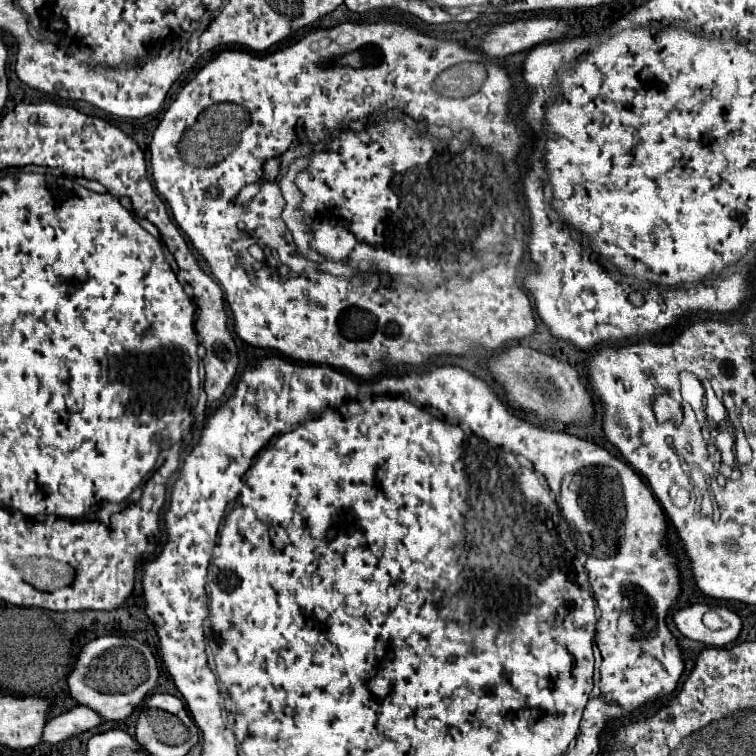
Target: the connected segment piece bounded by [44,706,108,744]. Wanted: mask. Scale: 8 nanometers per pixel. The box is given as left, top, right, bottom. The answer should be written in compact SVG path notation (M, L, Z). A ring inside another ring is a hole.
M76 706L60 716L54 716L48 722L48 728L44 730L44 742L62 742L68 738L74 738L86 730L98 728L102 724L106 724L108 720L104 720L96 710L88 708L88 706Z

